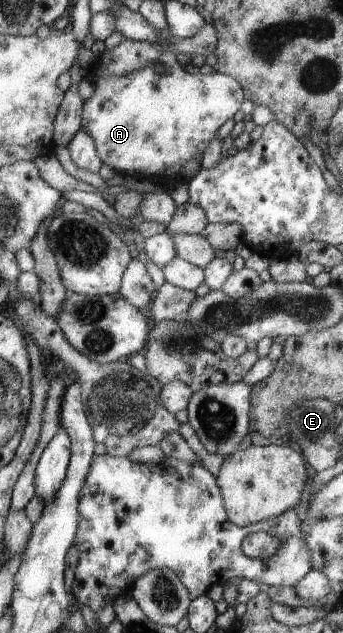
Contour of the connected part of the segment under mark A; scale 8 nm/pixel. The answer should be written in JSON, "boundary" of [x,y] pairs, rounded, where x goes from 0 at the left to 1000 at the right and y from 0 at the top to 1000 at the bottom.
{"boundary":[[[475,82],[464,96],[481,107],[475,117],[452,114],[452,104],[437,103],[362,120],[335,120],[283,103],[271,120],[277,145],[242,161],[236,177],[236,199],[274,223],[297,259],[329,265],[335,273],[443,288],[452,278],[504,281],[551,253],[583,253],[609,224],[662,190],[685,185],[714,156],[714,142],[673,120],[638,114],[557,117],[522,101],[504,82]]]}

